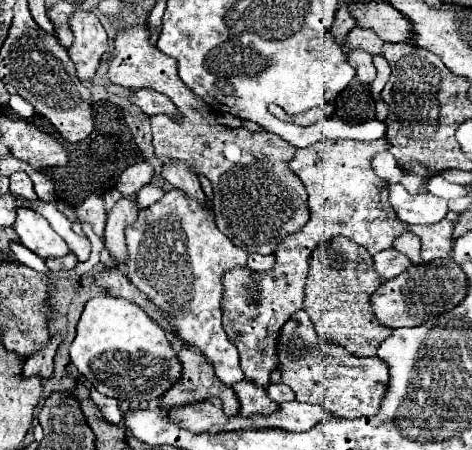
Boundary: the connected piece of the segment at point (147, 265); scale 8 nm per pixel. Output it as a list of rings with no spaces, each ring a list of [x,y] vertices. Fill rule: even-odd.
[[[176,188],[168,190],[162,200],[140,210],[138,220],[126,228],[126,244],[130,254],[126,264],[128,278],[152,304],[168,314],[168,322],[172,322],[174,328],[172,336],[200,350],[220,382],[230,386],[244,380],[238,350],[222,328],[220,302],[224,294],[224,274],[236,266],[246,268],[248,252],[236,248],[230,238],[216,228],[212,214]]]

